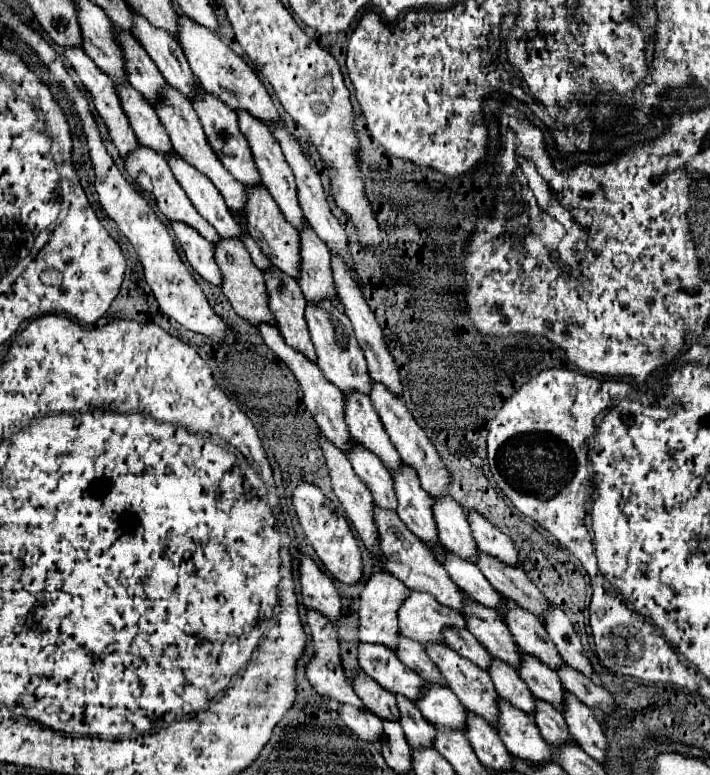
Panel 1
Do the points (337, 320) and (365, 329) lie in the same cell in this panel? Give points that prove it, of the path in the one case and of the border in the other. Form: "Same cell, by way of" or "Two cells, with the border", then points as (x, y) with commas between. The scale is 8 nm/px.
Two cells, with the border (339, 304), (343, 306), (346, 316), (348, 316), (352, 323), (373, 382)

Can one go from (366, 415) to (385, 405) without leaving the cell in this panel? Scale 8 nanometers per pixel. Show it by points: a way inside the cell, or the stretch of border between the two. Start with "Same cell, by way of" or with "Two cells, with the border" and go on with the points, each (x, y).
Two cells, with the border (369, 396), (392, 444), (400, 453), (403, 463)

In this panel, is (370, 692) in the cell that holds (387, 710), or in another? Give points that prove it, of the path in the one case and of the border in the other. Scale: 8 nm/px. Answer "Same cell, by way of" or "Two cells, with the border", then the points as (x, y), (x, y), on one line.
Same cell, by way of (382, 708)

